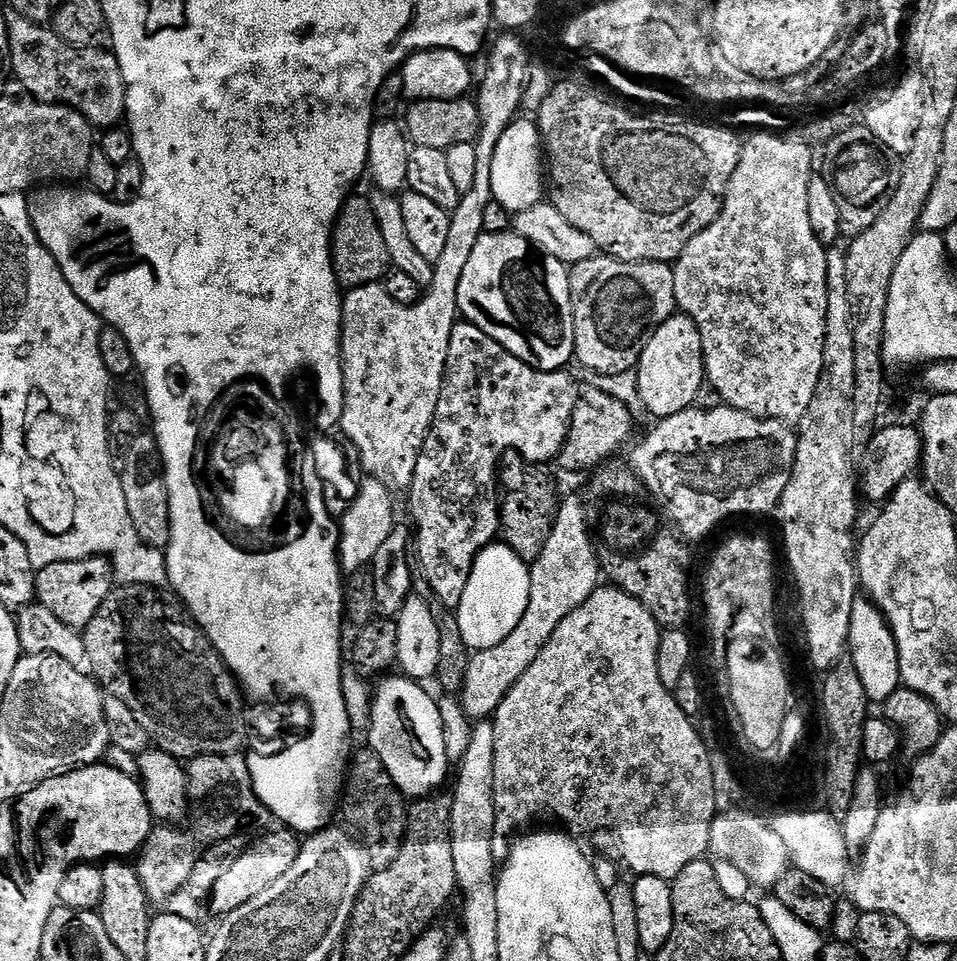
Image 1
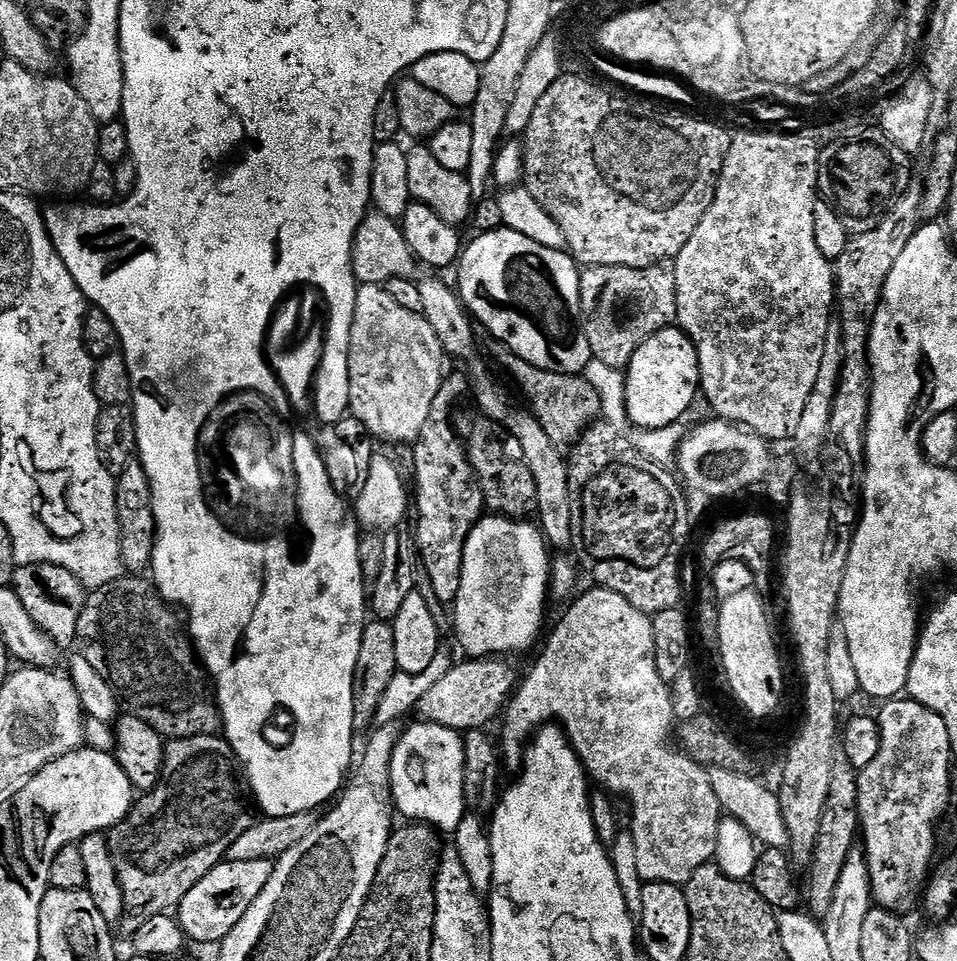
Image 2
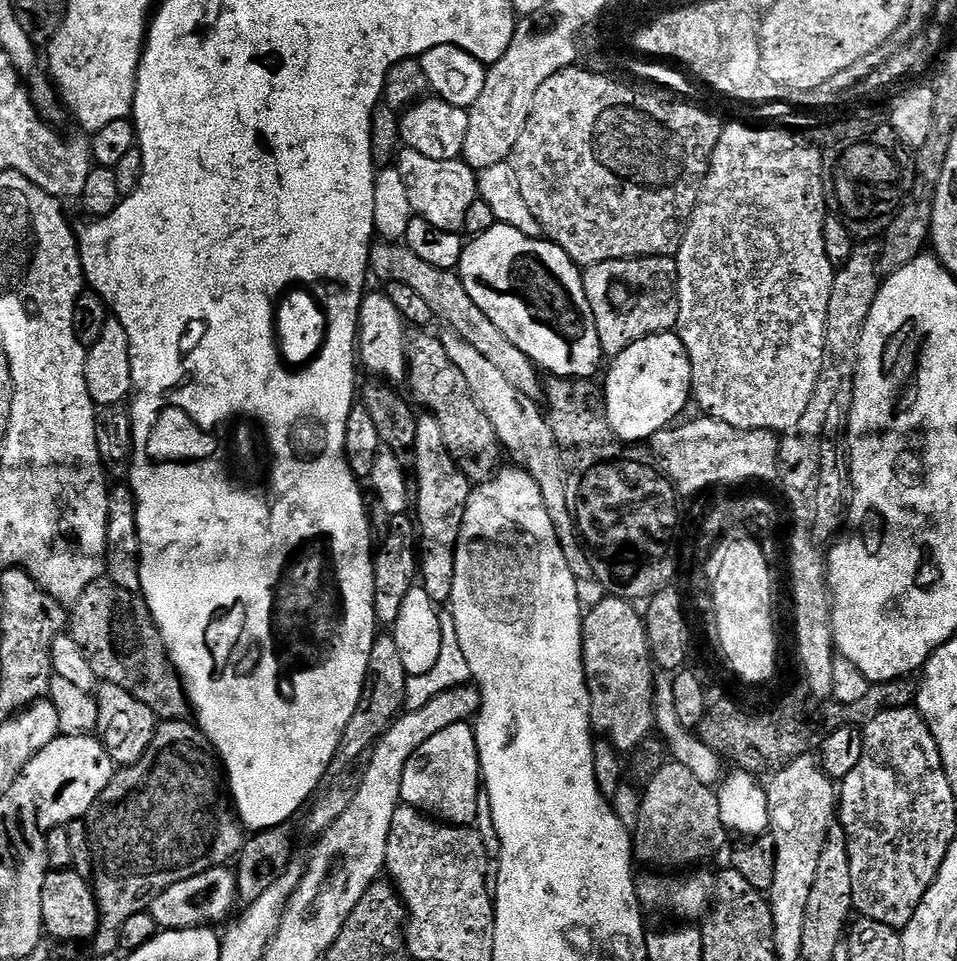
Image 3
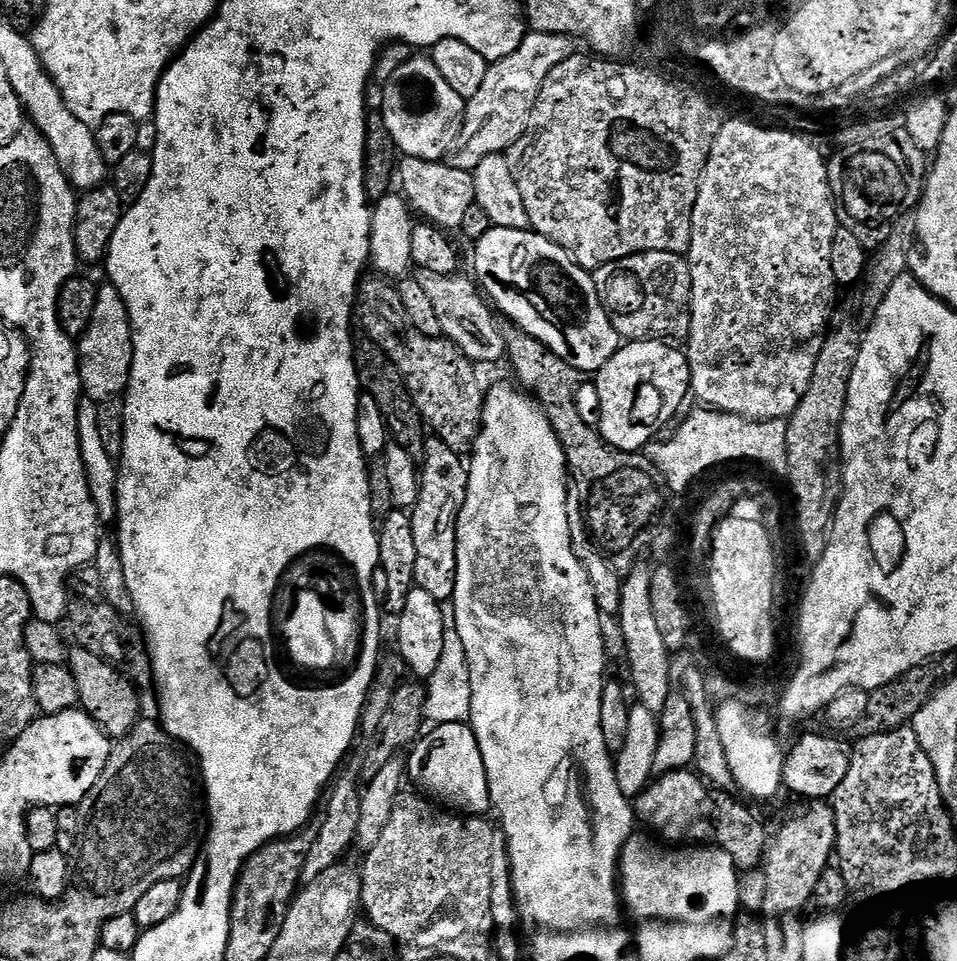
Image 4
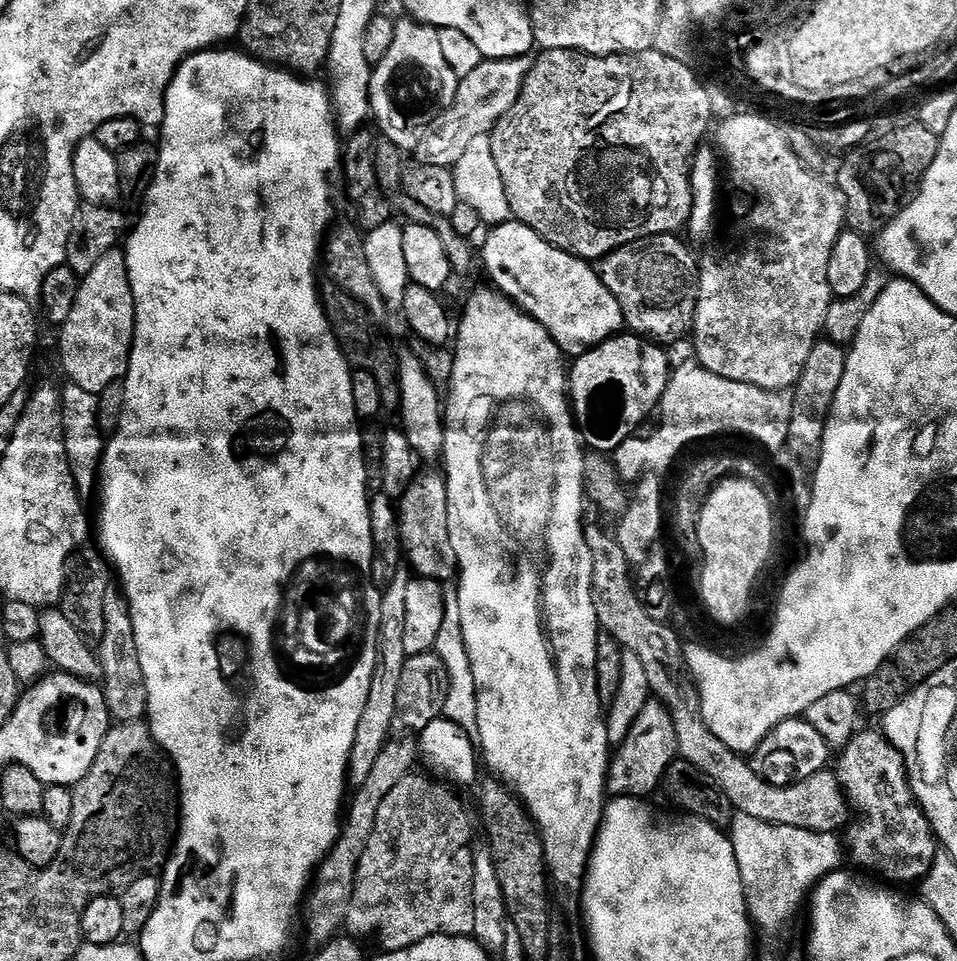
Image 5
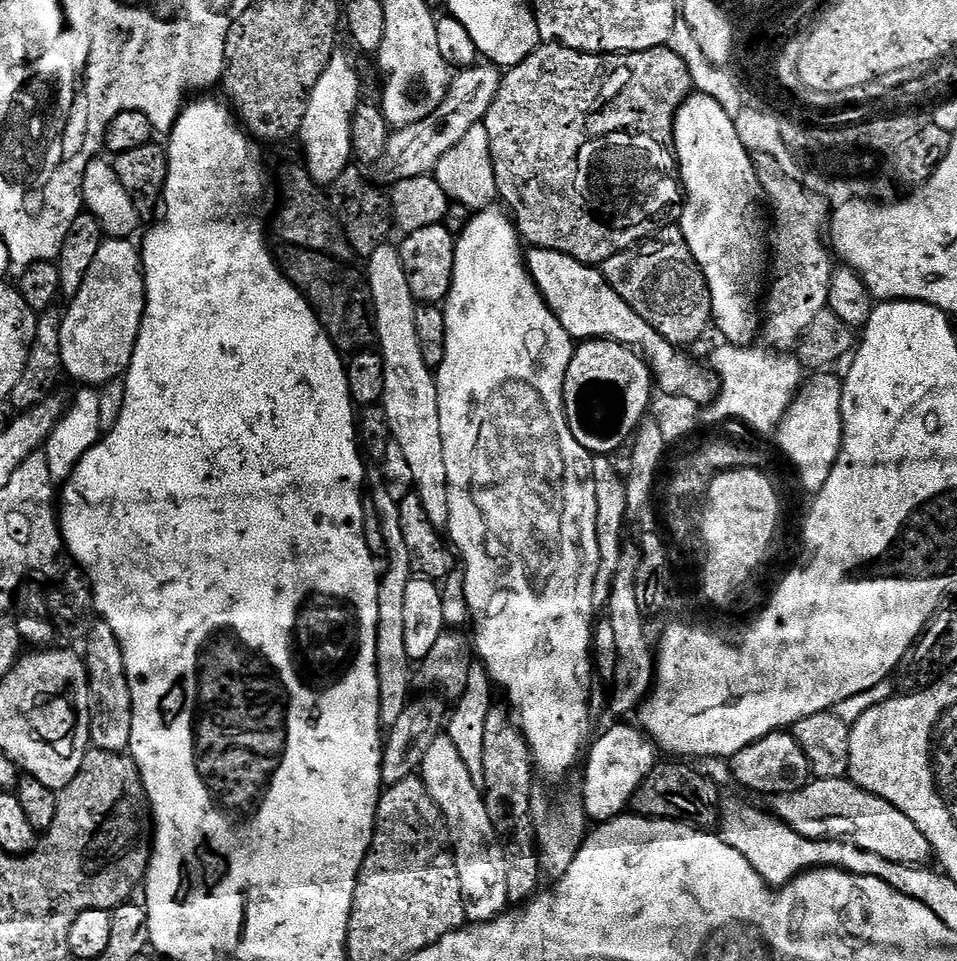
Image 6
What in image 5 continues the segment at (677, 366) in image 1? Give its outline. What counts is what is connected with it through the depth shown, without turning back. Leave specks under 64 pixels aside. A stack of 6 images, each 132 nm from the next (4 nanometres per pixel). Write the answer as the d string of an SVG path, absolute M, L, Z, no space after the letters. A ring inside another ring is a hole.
M617 334L575 357L567 373L568 399L576 431L591 451L615 452L622 442L633 439L640 423L657 411L668 385L670 364L661 345L635 334ZM589 444L589 445L588 445Z

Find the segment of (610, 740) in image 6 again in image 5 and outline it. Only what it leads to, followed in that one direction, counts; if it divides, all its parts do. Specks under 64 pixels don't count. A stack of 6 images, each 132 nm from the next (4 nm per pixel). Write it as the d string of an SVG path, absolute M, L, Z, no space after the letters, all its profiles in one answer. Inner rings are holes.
M649 698L634 726L630 726L630 734L626 734L624 741L611 753L608 762L609 793L613 797L651 797L651 792L661 787L668 767L677 759L674 718L670 718L670 710L663 702Z

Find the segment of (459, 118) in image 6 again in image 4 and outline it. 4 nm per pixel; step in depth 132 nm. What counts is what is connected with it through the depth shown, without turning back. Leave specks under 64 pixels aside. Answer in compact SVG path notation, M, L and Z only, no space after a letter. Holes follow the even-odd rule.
M529 31L514 54L489 63L486 79L482 81L478 94L467 101L464 125L460 128L460 145L447 157L446 163L473 173L482 158L507 153L513 144L517 144L528 129L532 103L542 90L542 82L546 82L546 74L573 55L572 44L573 41L566 36Z

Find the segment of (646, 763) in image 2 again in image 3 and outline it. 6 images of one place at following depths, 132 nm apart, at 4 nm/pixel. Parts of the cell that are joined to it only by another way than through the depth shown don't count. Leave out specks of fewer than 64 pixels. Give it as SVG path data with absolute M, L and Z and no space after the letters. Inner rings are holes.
M623 598L604 600L601 604L594 605L592 609L587 609L584 618L584 673L588 679L588 693L590 694L590 706L592 707L592 727L597 733L607 737L620 754L631 753L632 749L637 748L643 740L649 739L650 733L654 728L652 717L652 699L654 698L654 692L656 690L654 665L652 662L652 652L648 648L648 635L644 629L644 618L639 611L636 613L636 608L637 605L635 603ZM668 762L661 767L660 773L647 781L648 793L643 793L640 802L640 817L634 829L634 856L644 864L653 864L656 870L688 870L700 866L703 860L716 856L730 839L720 817L720 797L711 787L703 785L686 770L685 766Z

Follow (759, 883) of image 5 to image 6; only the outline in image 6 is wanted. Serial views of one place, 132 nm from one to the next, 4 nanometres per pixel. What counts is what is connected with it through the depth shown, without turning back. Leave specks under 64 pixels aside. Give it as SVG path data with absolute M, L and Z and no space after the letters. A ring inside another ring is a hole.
M728 800L719 805L720 828L719 835L734 850L738 850L746 859L756 867L756 872L769 882L784 882L793 874L816 866L821 863L820 858L828 858L833 865L848 866L851 860L862 856L861 849L849 846L839 839L809 838L799 832L795 832L789 824L777 818L771 811L763 812L744 800Z

